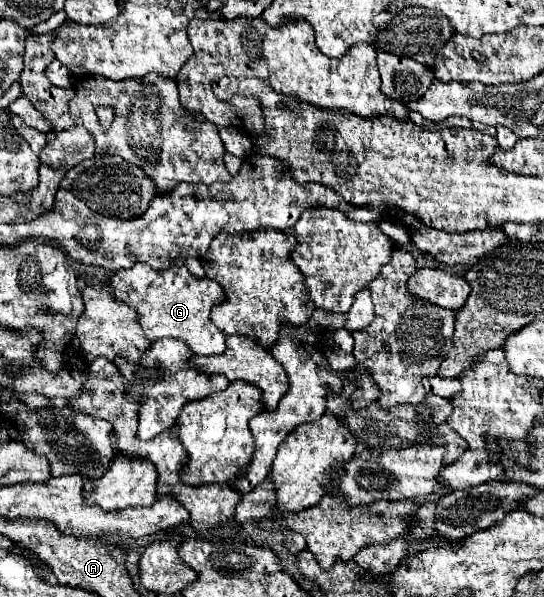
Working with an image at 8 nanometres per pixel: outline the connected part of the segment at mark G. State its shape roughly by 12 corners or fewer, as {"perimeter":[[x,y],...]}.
{"perimeter":[[186,267],[118,269],[114,299],[148,341],[174,337],[194,355],[224,353],[210,321],[222,287]]}

